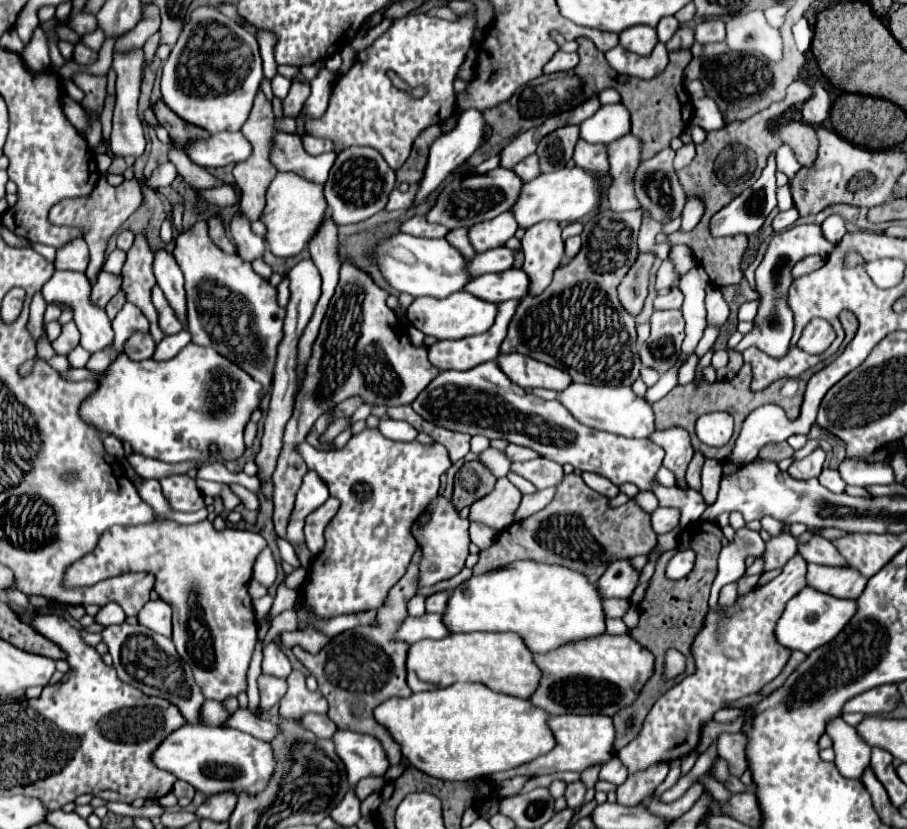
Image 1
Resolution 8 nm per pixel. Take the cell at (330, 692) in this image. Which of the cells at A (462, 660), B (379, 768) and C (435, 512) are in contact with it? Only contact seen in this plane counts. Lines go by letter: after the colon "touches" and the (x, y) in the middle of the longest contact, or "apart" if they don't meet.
A: touches (406, 669)
B: touches (371, 735)
C: touches (418, 568)

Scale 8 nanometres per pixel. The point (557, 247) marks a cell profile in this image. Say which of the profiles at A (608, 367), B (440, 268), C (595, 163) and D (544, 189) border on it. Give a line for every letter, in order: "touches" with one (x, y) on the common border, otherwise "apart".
A: touches (549, 282)
B: apart
C: apart
D: touches (545, 220)

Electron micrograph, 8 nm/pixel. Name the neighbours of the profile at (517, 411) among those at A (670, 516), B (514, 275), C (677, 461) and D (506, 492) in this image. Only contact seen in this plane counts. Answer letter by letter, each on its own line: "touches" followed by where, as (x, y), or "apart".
A: touches (674, 508)
B: apart
C: touches (661, 447)
D: apart

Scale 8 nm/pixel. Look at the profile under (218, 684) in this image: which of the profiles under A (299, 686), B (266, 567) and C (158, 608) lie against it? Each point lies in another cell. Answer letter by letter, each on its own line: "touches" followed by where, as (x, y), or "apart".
A: apart
B: touches (255, 562)
C: touches (172, 614)

